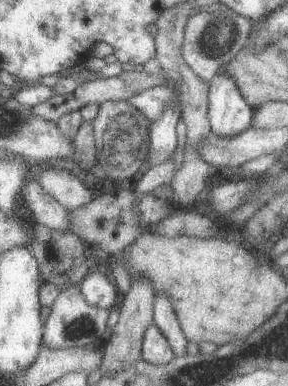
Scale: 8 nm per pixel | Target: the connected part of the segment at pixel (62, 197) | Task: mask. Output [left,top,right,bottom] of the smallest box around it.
[35,169,92,212]

